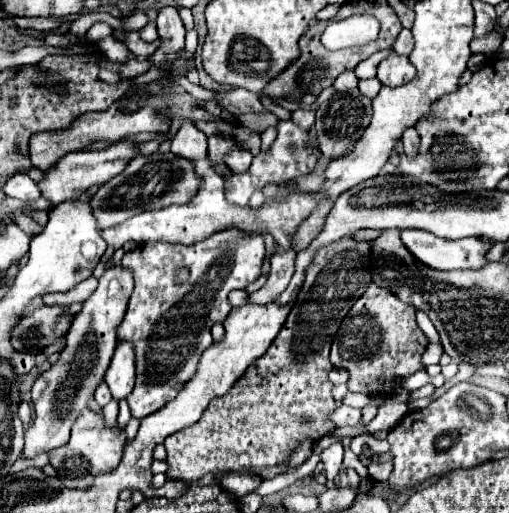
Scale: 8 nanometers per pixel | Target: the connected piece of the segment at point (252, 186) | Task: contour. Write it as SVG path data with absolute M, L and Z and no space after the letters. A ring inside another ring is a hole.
M279 120L279 124L277 124L277 138L271 144L271 148L265 154L255 156L247 172L233 174L225 182L227 202L239 204L239 206L247 206L251 194L257 192L257 190L261 190L265 184L283 184L283 182L293 180L297 176L305 176L305 174L309 174L315 168L317 160L319 160L317 140L309 136L309 130L299 128L291 120Z

